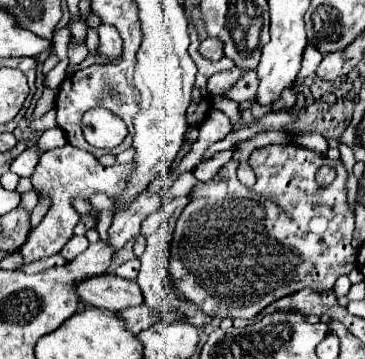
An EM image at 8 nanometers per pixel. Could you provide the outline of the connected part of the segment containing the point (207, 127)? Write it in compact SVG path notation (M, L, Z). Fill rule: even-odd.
M211 109L211 111L207 113L207 121L203 121L203 125L199 127L199 137L197 137L197 141L193 143L191 151L189 151L189 153L185 155L185 159L177 165L177 169L173 169L173 173L177 173L177 175L173 175L173 177L177 179L179 173L193 169L193 167L201 161L201 157L205 155L205 151L207 151L213 143L221 141L227 133L231 133L231 129L233 129L233 127L231 127L229 117L227 117L223 111L219 111L219 109Z

